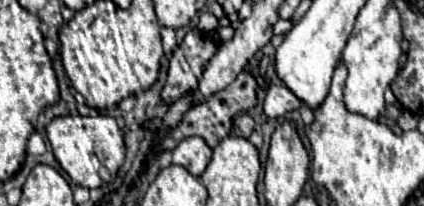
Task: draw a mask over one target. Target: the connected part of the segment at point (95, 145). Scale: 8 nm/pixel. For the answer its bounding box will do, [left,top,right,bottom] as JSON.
[47,115,125,189]

